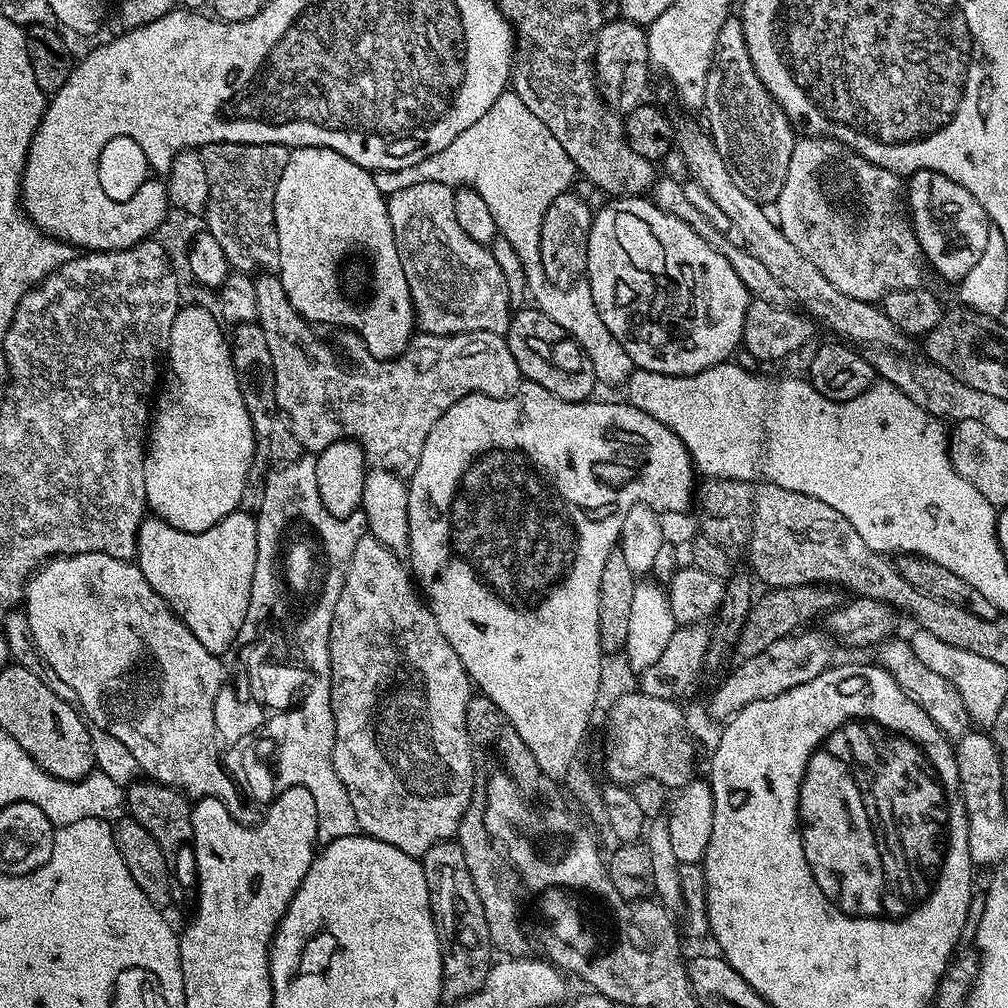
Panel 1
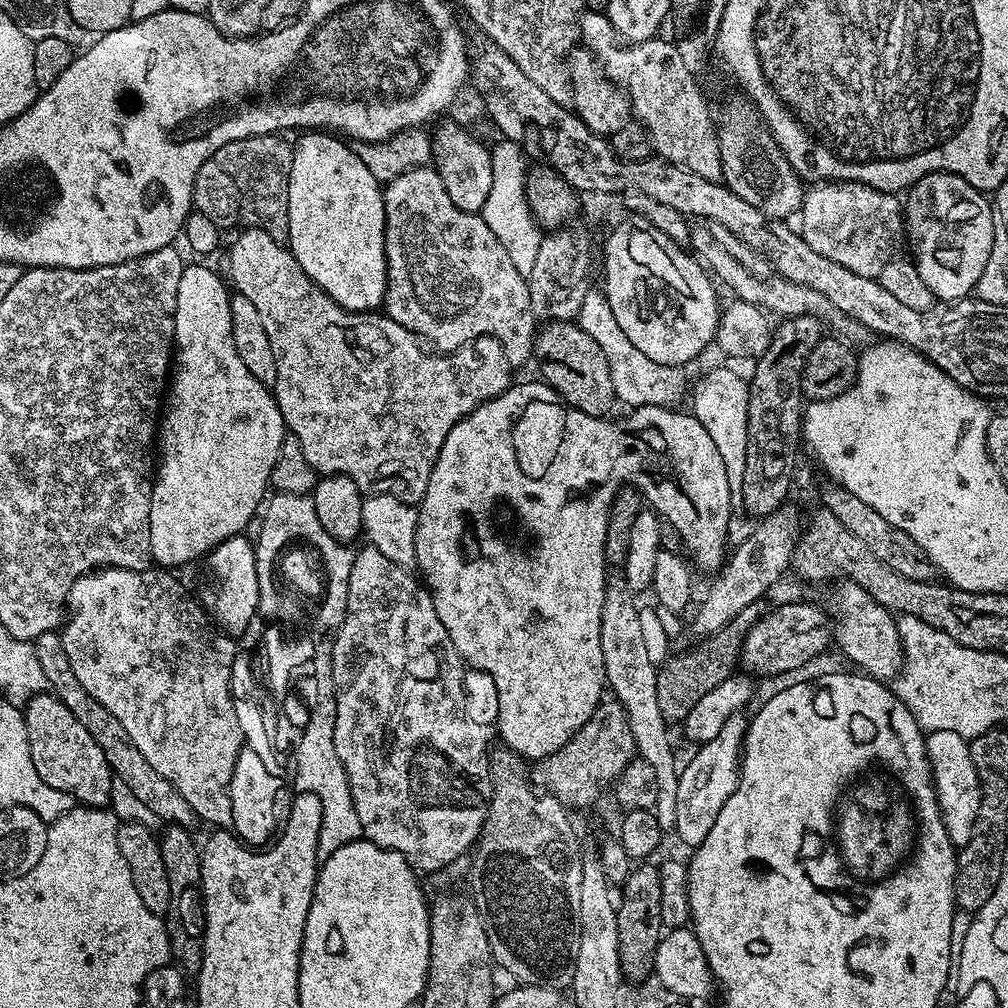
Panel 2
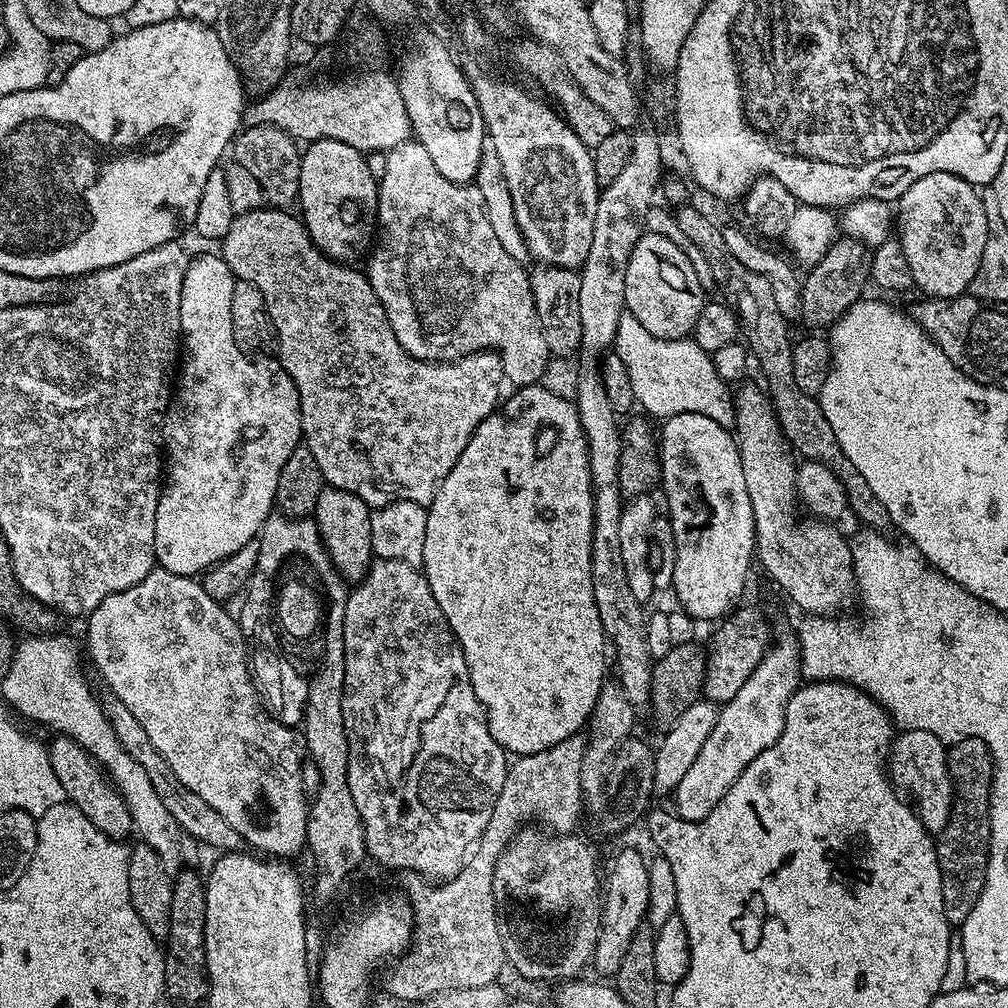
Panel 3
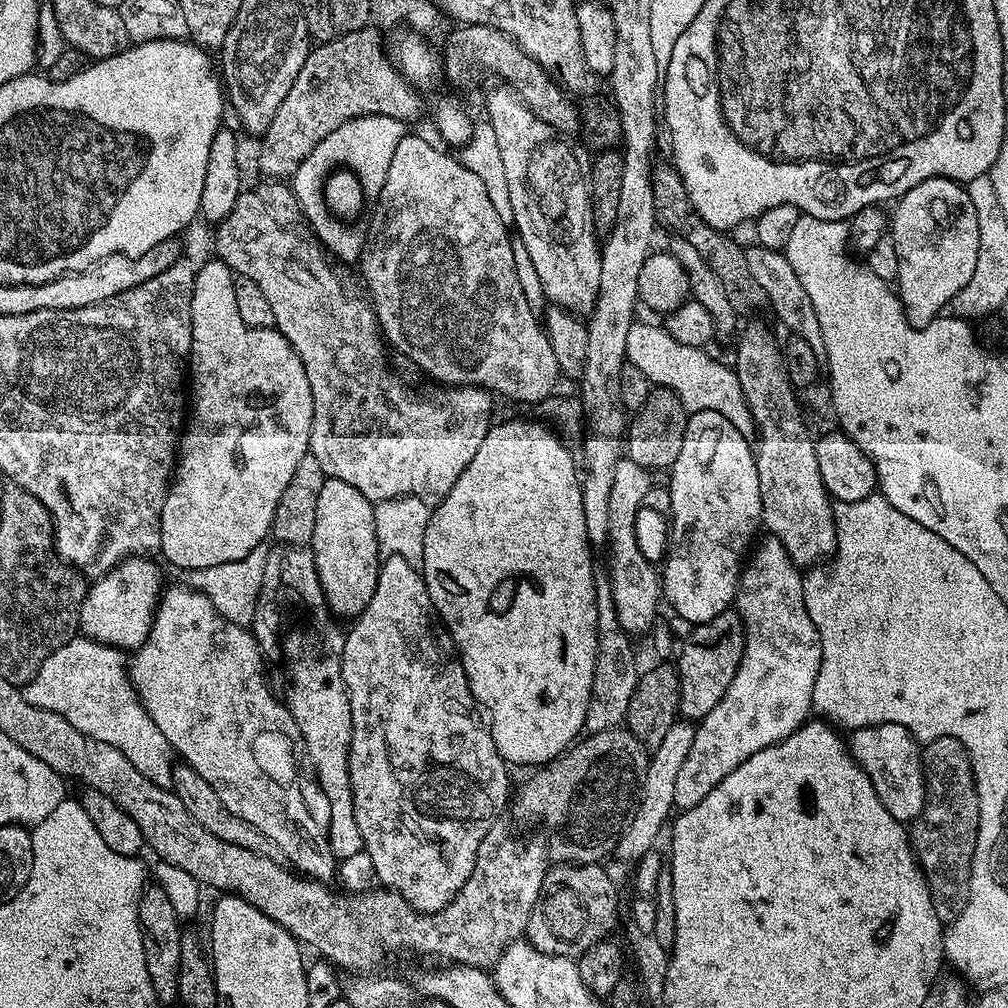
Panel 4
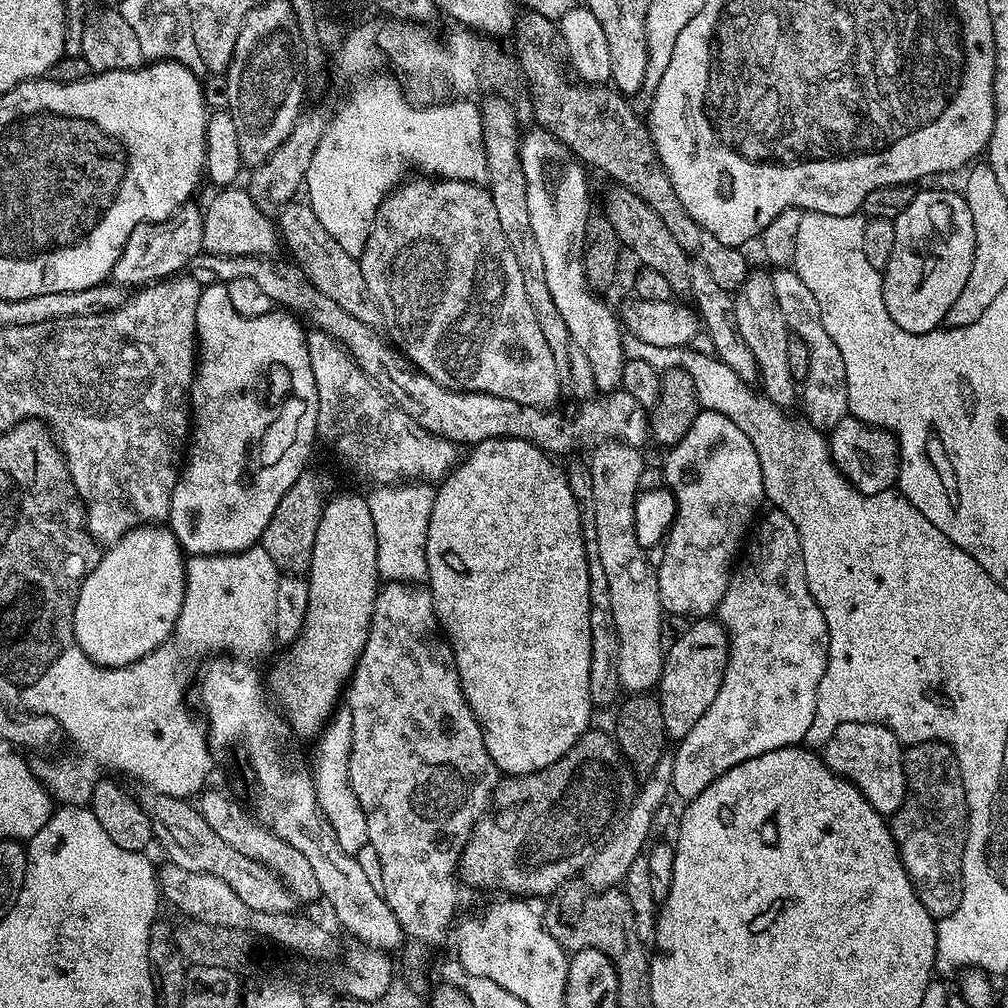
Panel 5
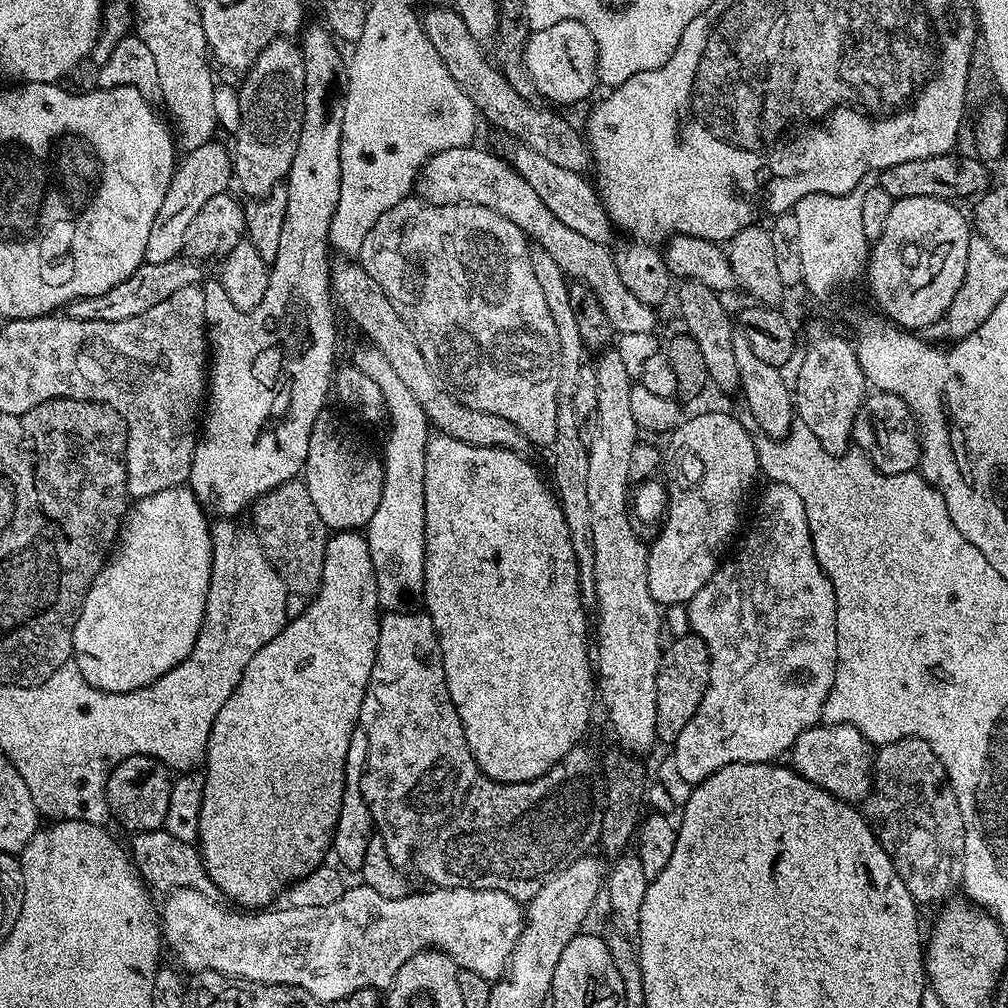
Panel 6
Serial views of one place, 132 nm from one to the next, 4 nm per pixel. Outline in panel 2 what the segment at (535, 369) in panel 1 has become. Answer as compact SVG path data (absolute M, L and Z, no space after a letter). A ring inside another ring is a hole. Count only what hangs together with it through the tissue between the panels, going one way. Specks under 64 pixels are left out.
M549 320L536 333L534 356L540 359L543 383L550 385L571 408L591 416L607 417L617 403L614 382L610 382L610 362L602 354L602 346L571 320Z

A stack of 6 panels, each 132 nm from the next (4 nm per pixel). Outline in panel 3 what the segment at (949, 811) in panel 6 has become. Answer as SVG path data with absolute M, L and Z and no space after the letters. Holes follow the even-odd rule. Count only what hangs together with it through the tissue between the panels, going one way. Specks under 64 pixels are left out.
M962 738L948 748L948 773L952 779L952 813L948 825L935 837L938 866L942 870L942 902L949 925L964 923L982 894L990 842L992 751L982 738Z

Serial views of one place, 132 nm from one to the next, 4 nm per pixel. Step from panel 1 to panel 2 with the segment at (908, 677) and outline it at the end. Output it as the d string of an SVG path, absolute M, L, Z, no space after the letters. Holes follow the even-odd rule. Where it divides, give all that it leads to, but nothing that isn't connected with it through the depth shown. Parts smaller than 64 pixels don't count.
M841 579L831 585L826 611L834 625L834 644L840 647L859 668L861 673L873 676L881 682L895 681L902 667L900 635L896 626L897 617L883 608L862 586L853 580Z

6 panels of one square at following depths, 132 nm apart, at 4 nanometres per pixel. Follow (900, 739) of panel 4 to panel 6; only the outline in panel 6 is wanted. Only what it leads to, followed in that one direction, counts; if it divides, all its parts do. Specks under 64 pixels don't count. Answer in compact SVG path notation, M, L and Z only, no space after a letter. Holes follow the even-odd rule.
M821 722L815 728L807 728L792 743L791 756L790 764L796 773L831 796L837 796L853 806L868 797L868 791L872 788L874 745L854 726Z

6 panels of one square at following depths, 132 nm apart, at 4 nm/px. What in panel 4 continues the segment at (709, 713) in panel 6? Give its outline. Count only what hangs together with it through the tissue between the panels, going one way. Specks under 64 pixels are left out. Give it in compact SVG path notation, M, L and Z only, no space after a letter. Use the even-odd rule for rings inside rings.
M767 538L751 553L750 559L743 565L740 582L736 585L734 611L744 623L744 653L742 662L734 674L734 682L726 690L722 702L710 710L704 719L696 724L694 746L690 746L690 758L682 766L674 785L676 808L683 810L698 806L730 770L738 770L746 758L758 754L762 749L774 746L779 740L785 740L794 730L809 719L813 711L814 682L822 662L820 635L810 622L810 614L804 601L804 578L801 569L786 554L782 542Z

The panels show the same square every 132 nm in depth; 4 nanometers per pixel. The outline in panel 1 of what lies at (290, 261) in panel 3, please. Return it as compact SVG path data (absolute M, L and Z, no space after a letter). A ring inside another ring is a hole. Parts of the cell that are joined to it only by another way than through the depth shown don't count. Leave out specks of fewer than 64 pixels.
M260 274L255 277L257 290L257 316L260 328L266 334L266 342L270 346L270 359L274 361L274 382L276 383L276 406L286 417L294 430L294 438L298 438L301 449L308 454L319 454L326 450L326 446L334 446L334 442L339 440L354 440L362 446L364 458L368 462L369 468L381 468L390 470L395 476L410 478L414 470L418 470L418 458L422 458L422 446L426 446L426 437L430 434L430 429L434 427L434 422L454 406L462 398L466 398L472 392L481 392L487 396L511 396L522 383L522 377L518 370L518 362L514 362L514 354L510 354L510 346L504 336L499 336L493 332L459 332L453 336L429 336L427 334L413 335L408 341L408 347L398 356L393 356L391 360L378 360L374 356L361 354L352 360L352 365L347 368L322 341L316 340L313 325L305 320L290 306L290 298L286 298L286 290L282 286L279 275Z

